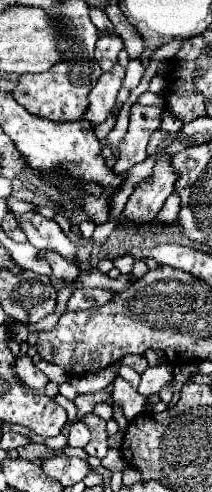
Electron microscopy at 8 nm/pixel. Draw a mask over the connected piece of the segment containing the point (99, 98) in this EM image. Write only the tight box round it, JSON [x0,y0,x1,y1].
[84,64,124,126]

